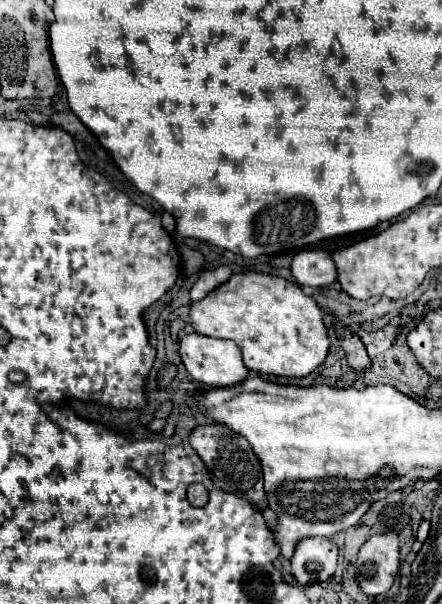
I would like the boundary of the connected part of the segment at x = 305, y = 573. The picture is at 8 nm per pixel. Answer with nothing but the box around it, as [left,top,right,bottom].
[291,537,339,585]

